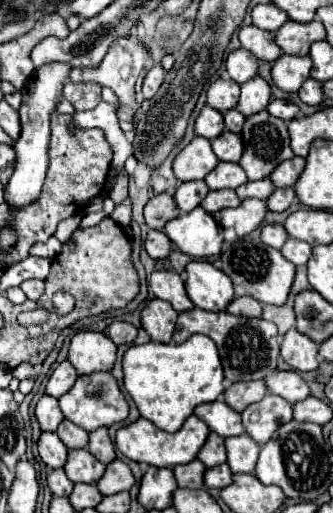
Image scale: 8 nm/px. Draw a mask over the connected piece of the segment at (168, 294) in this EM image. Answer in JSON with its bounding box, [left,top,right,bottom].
[148,271,194,313]

